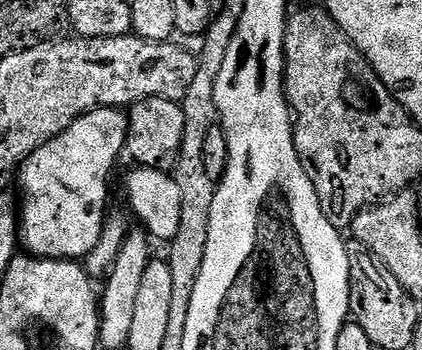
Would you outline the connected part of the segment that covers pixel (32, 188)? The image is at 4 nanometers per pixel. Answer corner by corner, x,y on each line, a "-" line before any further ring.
98,107
95,111
88,111
86,115
80,115
75,122
70,125
61,135
55,136
49,143
43,144
31,158
26,159
19,168
19,183
21,179
21,195
19,199
19,239
23,244
24,250
30,256
42,259
67,259
70,261
84,260
84,255
89,255
93,250
100,248
101,235
106,230
107,214
105,215
105,202
109,199
109,174
113,171
113,166
117,163
121,151
126,150
129,141
129,117
124,110
115,107

